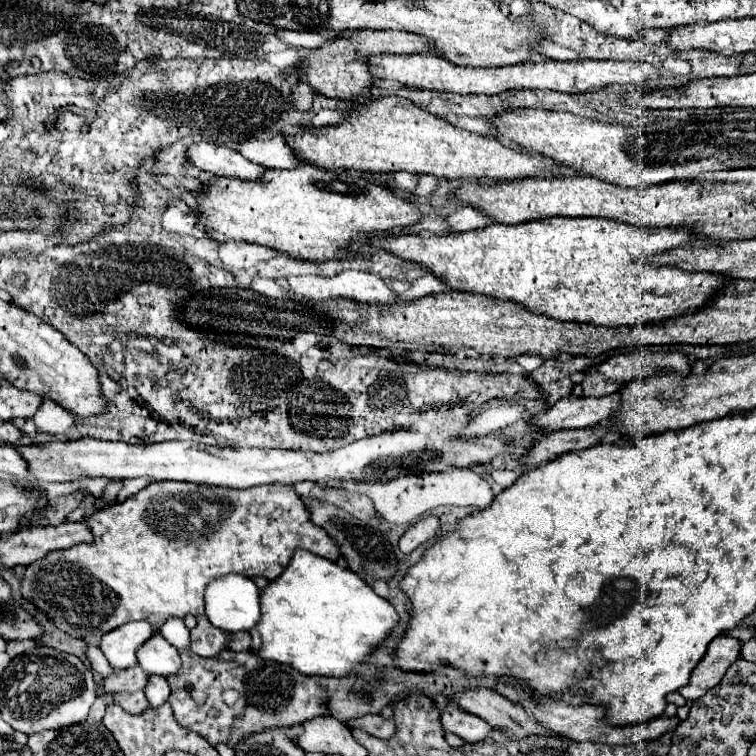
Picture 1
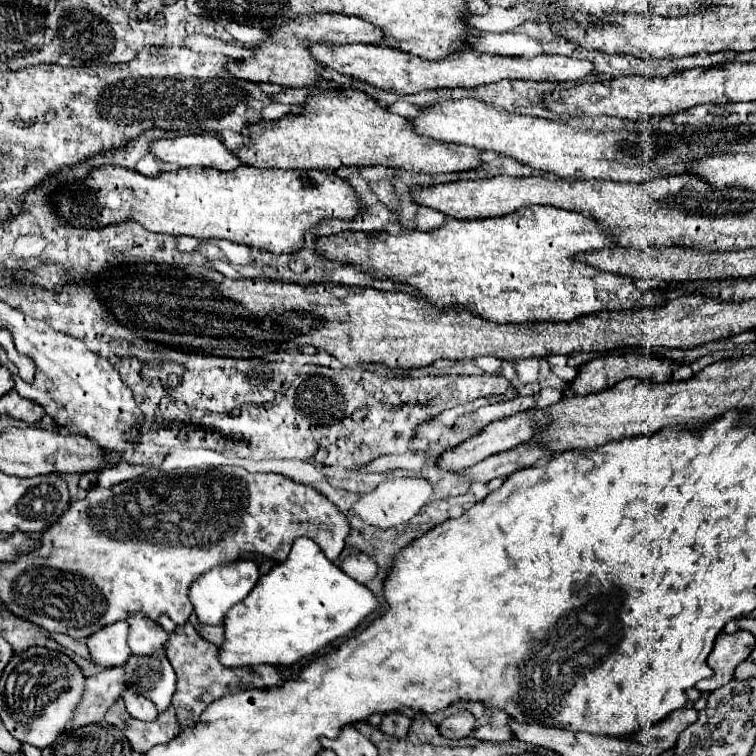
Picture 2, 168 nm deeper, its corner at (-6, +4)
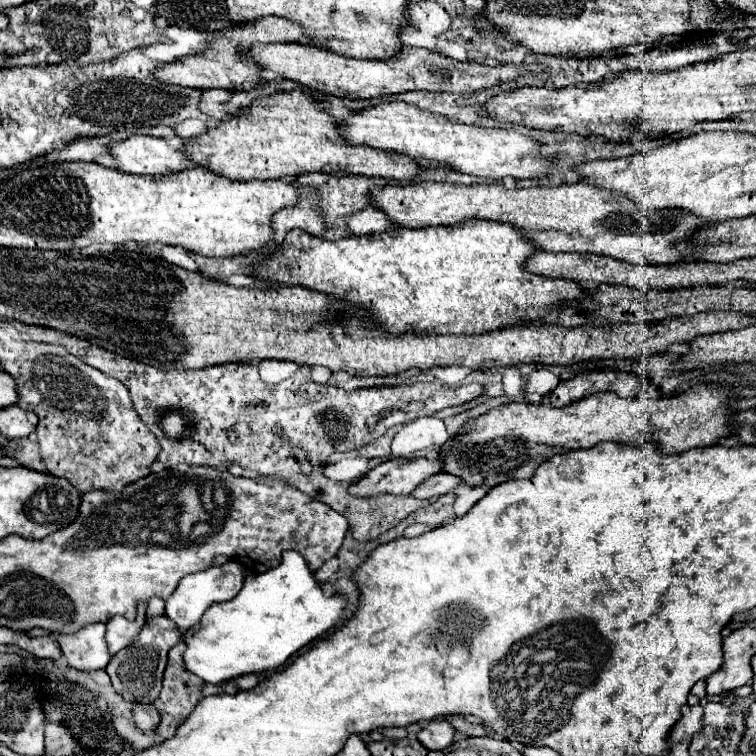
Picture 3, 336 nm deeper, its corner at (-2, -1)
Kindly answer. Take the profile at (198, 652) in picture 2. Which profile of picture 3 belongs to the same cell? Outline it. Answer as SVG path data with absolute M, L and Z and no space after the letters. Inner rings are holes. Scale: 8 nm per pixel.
M182 642L170 650L162 690L160 696L154 700L154 706L162 718L158 726L158 734L162 738L172 738L176 734L176 728L184 722L184 718L204 698L206 692L206 682L196 680L196 676L182 668L182 652Z

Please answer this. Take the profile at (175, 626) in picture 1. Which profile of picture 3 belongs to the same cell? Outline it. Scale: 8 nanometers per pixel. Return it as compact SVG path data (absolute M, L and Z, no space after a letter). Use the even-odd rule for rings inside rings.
M152 596L148 600L148 610L146 610L146 616L152 618L152 616L162 616L164 614L164 600L160 600L158 596Z

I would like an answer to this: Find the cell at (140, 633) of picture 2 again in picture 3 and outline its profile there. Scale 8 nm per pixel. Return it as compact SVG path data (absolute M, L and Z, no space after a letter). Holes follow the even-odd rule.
M139 601L137 603L137 616L134 622L124 620L122 616L114 616L112 620L106 622L106 644L108 644L108 652L116 654L118 650L126 648L138 634L138 630L142 628L142 622L146 622L147 603Z

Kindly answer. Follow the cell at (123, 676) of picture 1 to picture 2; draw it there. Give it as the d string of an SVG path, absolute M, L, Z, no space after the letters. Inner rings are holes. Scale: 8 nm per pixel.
M122 667L104 669L102 673L90 677L86 681L86 691L80 705L74 709L72 727L84 727L90 723L100 723L104 713L116 703L126 689L126 677Z

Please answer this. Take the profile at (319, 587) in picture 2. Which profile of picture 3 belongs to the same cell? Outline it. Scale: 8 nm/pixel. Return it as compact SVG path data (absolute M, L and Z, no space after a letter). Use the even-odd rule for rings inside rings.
M288 550L284 552L280 566L264 574L248 574L236 598L232 598L230 602L212 604L212 608L204 612L200 626L184 630L184 668L188 668L188 672L210 684L220 684L244 674L274 670L310 640L328 632L340 620L344 606L346 600L338 594L326 594L314 578L314 572L306 566L306 560L298 552Z

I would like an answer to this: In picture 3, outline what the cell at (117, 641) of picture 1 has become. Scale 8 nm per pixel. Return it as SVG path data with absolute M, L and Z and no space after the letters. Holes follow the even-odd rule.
M88 624L74 634L56 634L56 642L76 670L100 670L110 662L110 652L104 640L104 624Z

